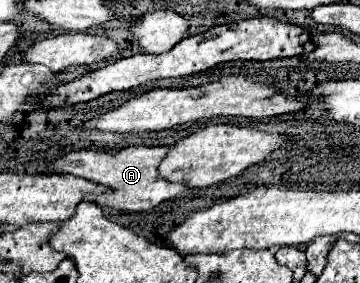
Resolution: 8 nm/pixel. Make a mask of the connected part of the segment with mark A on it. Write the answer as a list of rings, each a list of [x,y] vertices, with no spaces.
[[[132,146],[132,148],[120,150],[118,154],[80,150],[80,152],[66,154],[62,160],[58,160],[52,166],[52,170],[56,170],[58,174],[82,176],[86,180],[92,180],[96,184],[104,184],[104,186],[112,188],[114,190],[112,194],[100,194],[100,196],[90,194],[86,198],[90,202],[96,202],[98,206],[110,206],[110,208],[120,210],[120,212],[148,212],[156,204],[160,204],[164,200],[174,200],[184,190],[188,190],[188,186],[184,186],[184,184],[174,184],[174,182],[168,182],[168,180],[158,176],[158,166],[166,154],[168,154],[166,146],[158,146],[158,148]]]

